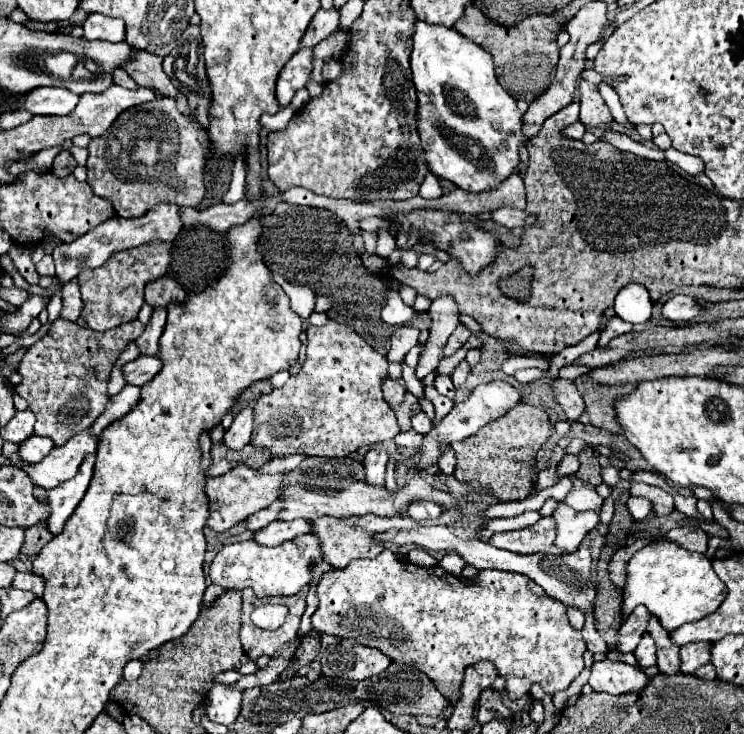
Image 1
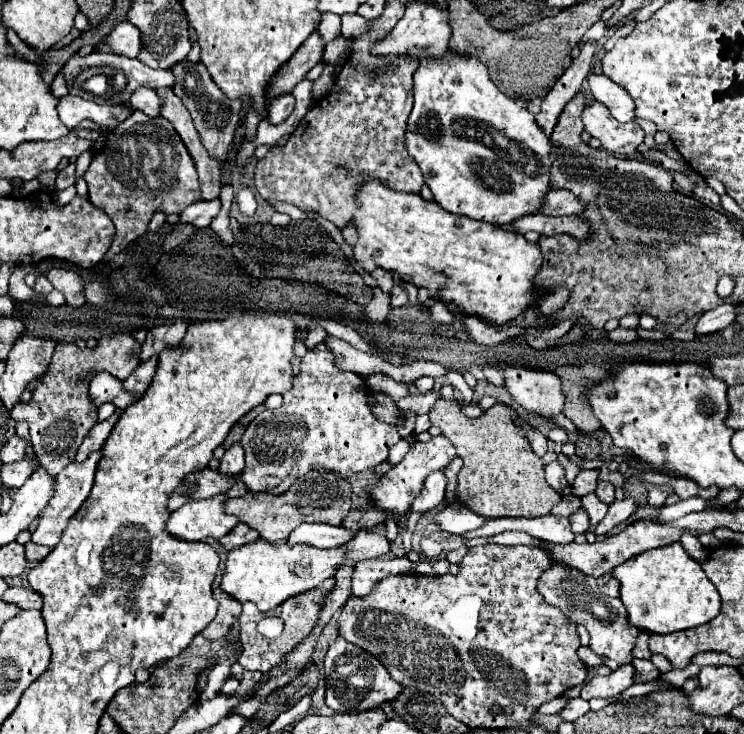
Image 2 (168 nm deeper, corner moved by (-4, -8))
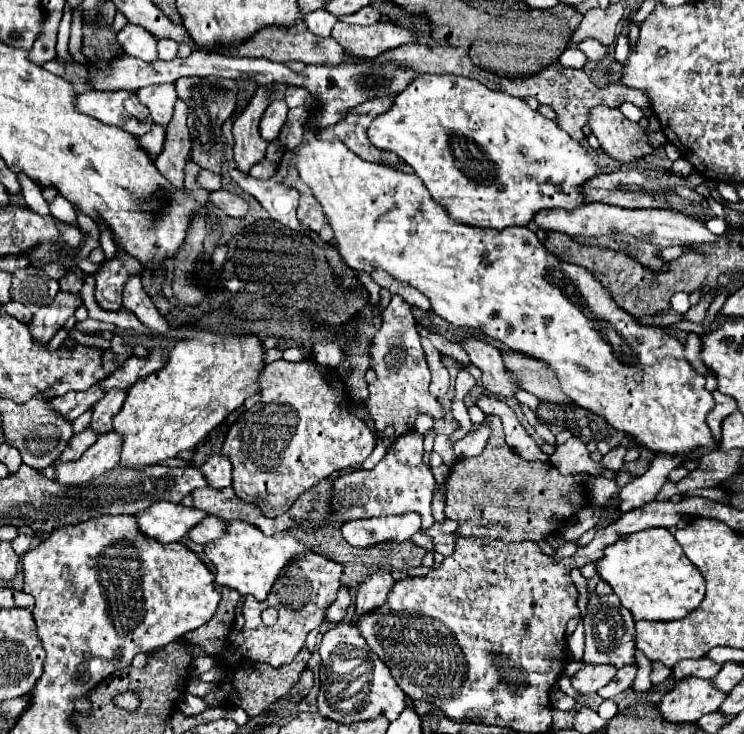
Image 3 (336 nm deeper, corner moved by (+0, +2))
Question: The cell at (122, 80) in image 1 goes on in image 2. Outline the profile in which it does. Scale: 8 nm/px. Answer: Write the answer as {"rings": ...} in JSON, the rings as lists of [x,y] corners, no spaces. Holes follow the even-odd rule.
{"rings":[[[138,88],[138,92],[134,92],[130,96],[130,104],[132,104],[134,110],[140,110],[150,118],[158,118],[160,108],[162,108],[162,98],[156,94],[156,90]]]}

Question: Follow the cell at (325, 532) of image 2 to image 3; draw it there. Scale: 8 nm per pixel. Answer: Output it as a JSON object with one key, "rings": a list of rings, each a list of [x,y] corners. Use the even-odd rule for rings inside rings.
{"rings":[[[412,512],[400,518],[368,518],[344,522],[340,532],[356,548],[366,548],[378,542],[396,540],[402,542],[420,530],[422,516]]]}

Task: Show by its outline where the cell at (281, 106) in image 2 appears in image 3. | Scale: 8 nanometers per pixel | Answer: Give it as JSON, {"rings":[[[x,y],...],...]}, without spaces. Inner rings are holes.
{"rings":[[[284,100],[270,102],[270,106],[266,108],[262,122],[260,122],[260,134],[264,136],[266,142],[272,142],[278,138],[278,132],[286,122],[286,114],[288,114],[288,106]]]}

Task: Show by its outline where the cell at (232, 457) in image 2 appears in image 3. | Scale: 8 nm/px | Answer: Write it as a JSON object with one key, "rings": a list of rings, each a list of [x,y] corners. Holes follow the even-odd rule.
{"rings":[[[214,454],[202,464],[202,474],[208,478],[212,488],[224,488],[232,484],[232,464],[228,456]]]}

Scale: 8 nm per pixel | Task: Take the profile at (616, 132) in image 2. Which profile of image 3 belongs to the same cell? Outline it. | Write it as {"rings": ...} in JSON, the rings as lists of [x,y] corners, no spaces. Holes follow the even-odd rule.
{"rings":[[[608,106],[590,108],[588,126],[598,138],[600,148],[622,162],[642,158],[666,142],[664,132],[652,132],[650,144],[650,134],[638,122],[628,120],[620,110]]]}

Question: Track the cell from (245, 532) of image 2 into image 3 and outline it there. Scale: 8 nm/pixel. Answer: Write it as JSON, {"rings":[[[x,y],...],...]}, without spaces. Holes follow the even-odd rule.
{"rings":[[[208,516],[208,518],[204,518],[204,522],[200,522],[200,526],[192,528],[192,534],[188,538],[192,538],[198,544],[208,544],[226,534],[228,534],[228,522],[222,518],[216,518],[216,516]]]}

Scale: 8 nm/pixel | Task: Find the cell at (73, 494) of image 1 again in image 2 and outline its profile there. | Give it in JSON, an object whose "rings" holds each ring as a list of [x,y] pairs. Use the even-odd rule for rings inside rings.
{"rings":[[[92,452],[84,462],[72,462],[68,464],[60,474],[54,476],[56,480],[56,488],[54,488],[54,496],[52,500],[48,502],[48,508],[44,508],[44,514],[40,514],[40,522],[38,522],[38,528],[36,532],[32,534],[32,542],[34,544],[44,544],[44,546],[50,546],[54,548],[58,542],[60,542],[60,534],[64,532],[68,520],[78,512],[78,508],[82,506],[82,502],[88,498],[90,494],[90,488],[94,484],[94,472],[96,472],[96,466],[102,458],[102,452]]]}

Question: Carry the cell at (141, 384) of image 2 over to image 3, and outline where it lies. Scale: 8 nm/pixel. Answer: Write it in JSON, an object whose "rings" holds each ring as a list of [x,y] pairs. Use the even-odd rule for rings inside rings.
{"rings":[[[128,388],[126,390],[108,390],[108,394],[100,402],[96,402],[90,426],[102,434],[110,432],[112,430],[112,416],[120,412],[126,396],[128,396]]]}

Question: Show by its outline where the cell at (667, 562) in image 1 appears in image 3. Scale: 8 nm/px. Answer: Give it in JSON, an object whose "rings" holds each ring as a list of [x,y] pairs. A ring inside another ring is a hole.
{"rings":[[[664,528],[644,530],[608,546],[604,550],[604,558],[596,562],[596,570],[600,578],[612,586],[614,594],[622,600],[622,604],[632,612],[634,620],[680,620],[692,610],[696,610],[706,596],[706,582],[700,570],[692,562],[688,562],[676,538],[670,534],[670,530]]]}

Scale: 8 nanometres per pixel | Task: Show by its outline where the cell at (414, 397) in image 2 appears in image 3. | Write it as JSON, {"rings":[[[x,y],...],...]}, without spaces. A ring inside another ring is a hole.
{"rings":[[[398,294],[392,296],[388,308],[382,312],[382,326],[376,332],[372,346],[370,346],[372,368],[376,370],[378,378],[368,386],[370,396],[366,400],[368,412],[374,420],[376,434],[382,438],[398,438],[414,428],[414,418],[418,412],[424,412],[434,418],[446,416],[438,400],[428,392],[430,386],[430,370],[426,366],[424,350],[420,346],[420,336],[414,328],[414,318],[410,306]]]}

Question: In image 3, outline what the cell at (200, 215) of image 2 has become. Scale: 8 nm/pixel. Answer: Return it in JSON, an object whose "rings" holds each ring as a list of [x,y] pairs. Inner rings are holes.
{"rings":[[[226,190],[210,192],[210,204],[220,208],[224,214],[236,216],[236,218],[244,216],[246,210],[248,210],[248,204],[238,194],[232,194],[232,192],[226,192]]]}

